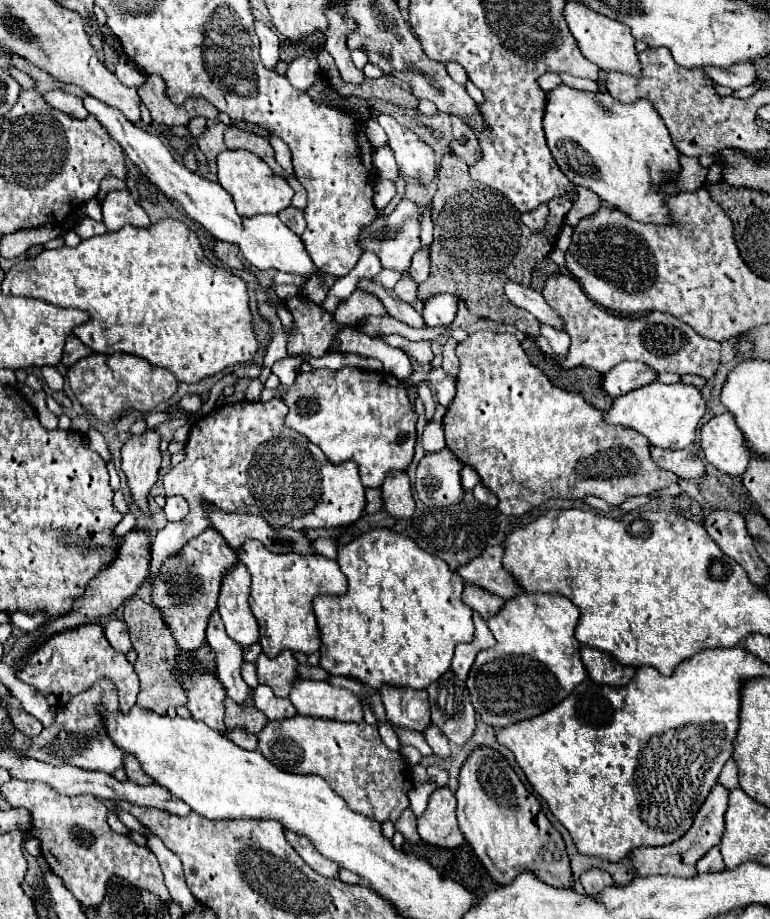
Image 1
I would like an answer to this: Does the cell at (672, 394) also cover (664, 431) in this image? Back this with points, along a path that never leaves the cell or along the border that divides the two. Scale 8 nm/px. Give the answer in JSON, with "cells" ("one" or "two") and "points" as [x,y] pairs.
{"cells":"one","points":[[677,413]]}

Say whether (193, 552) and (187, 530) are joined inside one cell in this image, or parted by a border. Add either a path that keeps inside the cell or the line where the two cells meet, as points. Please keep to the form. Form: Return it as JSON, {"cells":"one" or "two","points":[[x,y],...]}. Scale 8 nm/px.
{"cells":"two","points":[[159,571],[161,566],[170,557],[177,557],[177,554],[181,553],[181,550],[188,541],[203,533],[204,529],[208,527]]}

